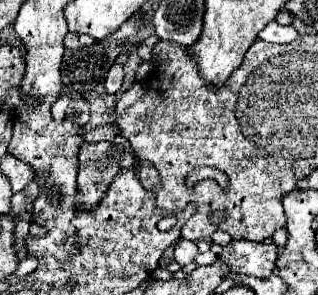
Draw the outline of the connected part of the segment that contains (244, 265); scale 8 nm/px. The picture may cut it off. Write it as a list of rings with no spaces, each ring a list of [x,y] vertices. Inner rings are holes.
[[[230,241],[222,253],[220,259],[230,265],[232,273],[238,275],[252,275],[252,277],[270,277],[276,267],[276,245],[266,243],[254,243],[254,241]]]

